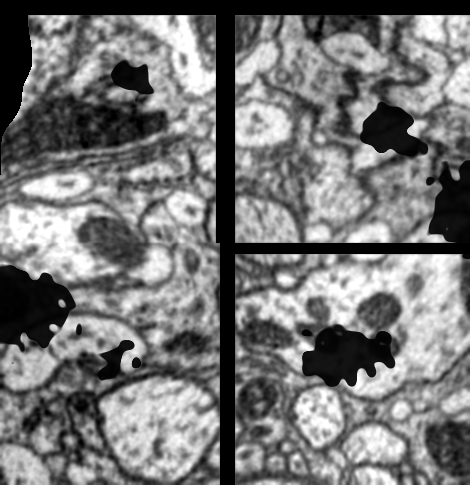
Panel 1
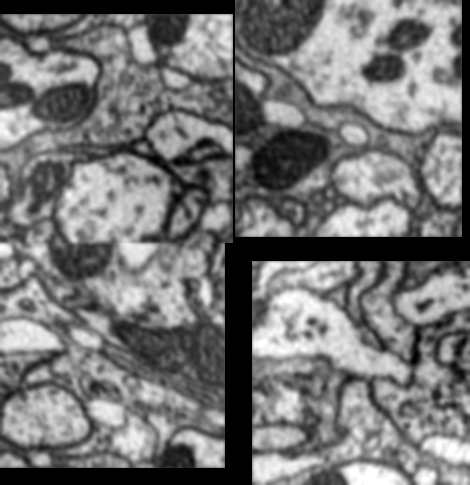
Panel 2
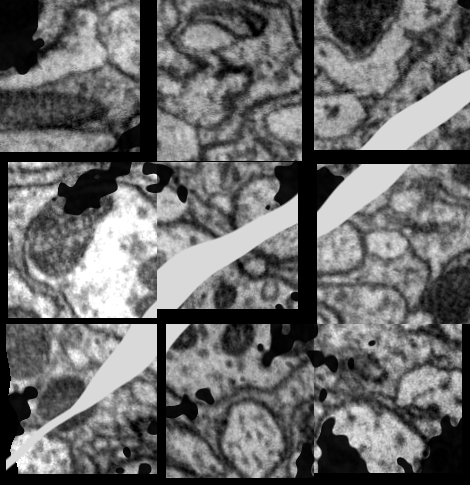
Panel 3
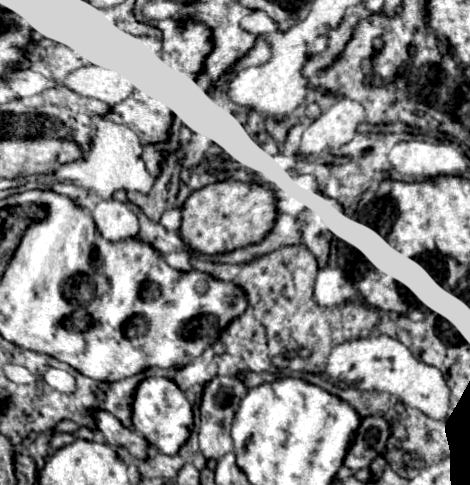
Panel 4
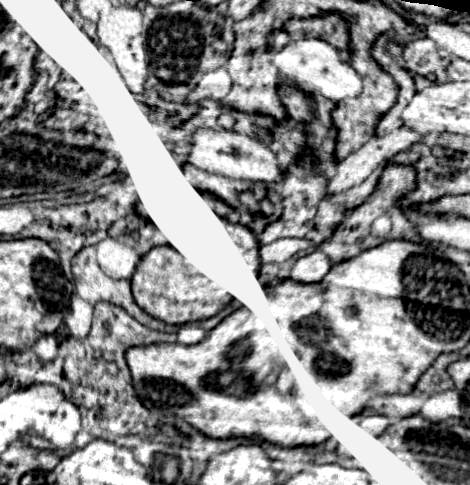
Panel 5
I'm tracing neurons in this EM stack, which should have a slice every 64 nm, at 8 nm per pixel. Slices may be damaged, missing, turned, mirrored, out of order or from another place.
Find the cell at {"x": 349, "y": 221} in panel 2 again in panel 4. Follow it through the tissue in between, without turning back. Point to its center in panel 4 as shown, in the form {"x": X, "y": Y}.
{"x": 89, "y": 481}

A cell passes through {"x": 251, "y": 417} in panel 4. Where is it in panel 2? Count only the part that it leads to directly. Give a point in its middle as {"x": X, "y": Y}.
{"x": 114, "y": 199}

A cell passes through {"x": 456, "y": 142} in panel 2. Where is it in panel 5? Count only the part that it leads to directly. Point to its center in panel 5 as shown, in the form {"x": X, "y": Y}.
{"x": 235, "y": 484}

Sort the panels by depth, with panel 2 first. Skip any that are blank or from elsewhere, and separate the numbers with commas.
2, 5, 1, 3, 4

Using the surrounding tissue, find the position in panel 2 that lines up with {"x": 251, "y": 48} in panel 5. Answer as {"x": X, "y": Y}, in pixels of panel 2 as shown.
{"x": 0, "y": 244}

